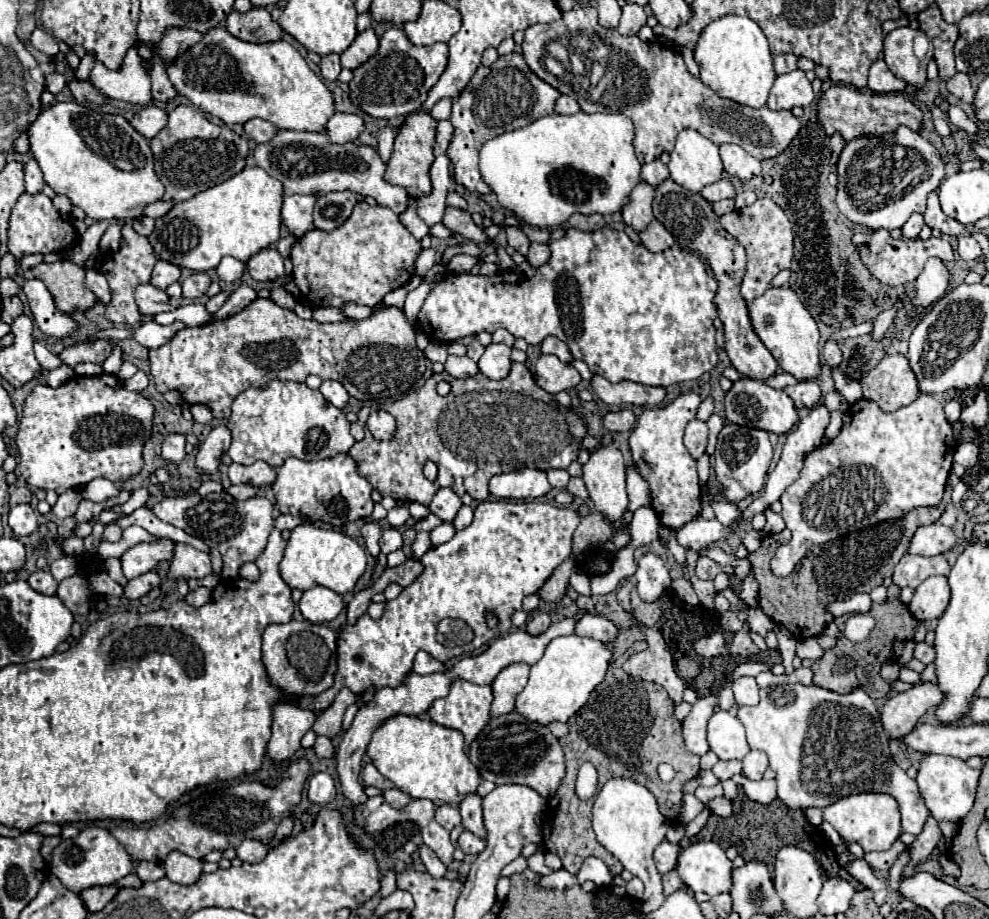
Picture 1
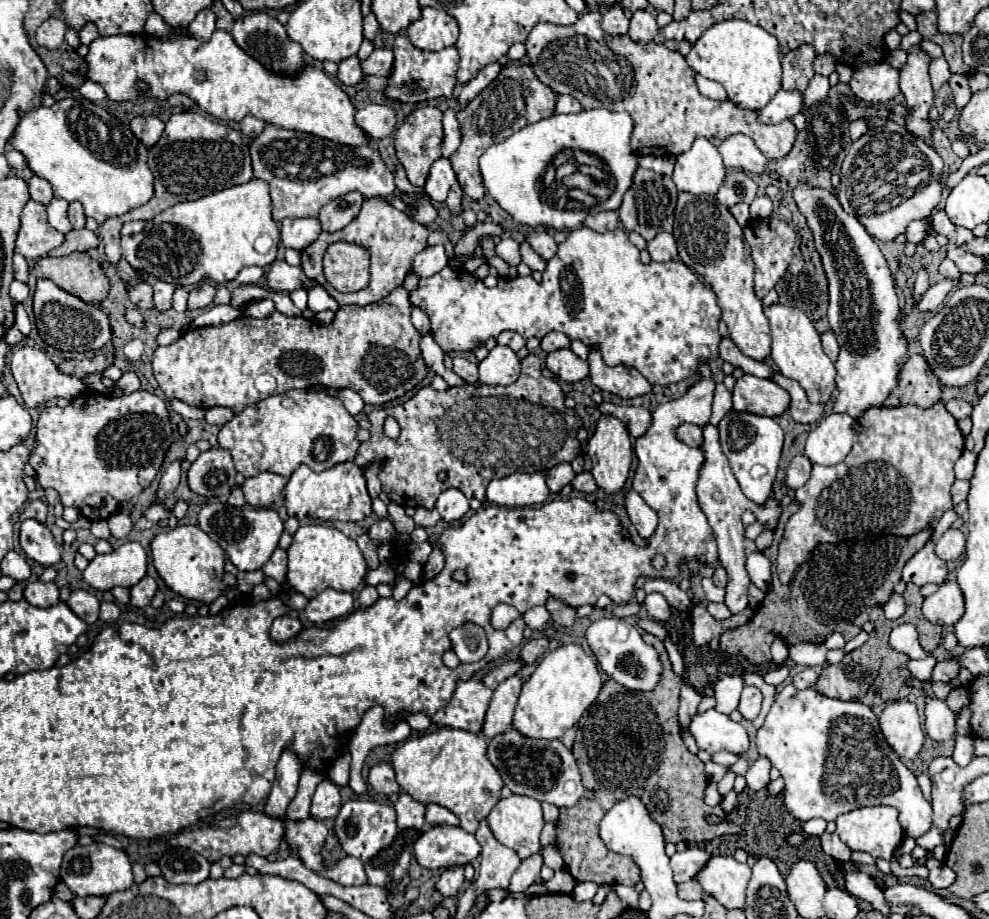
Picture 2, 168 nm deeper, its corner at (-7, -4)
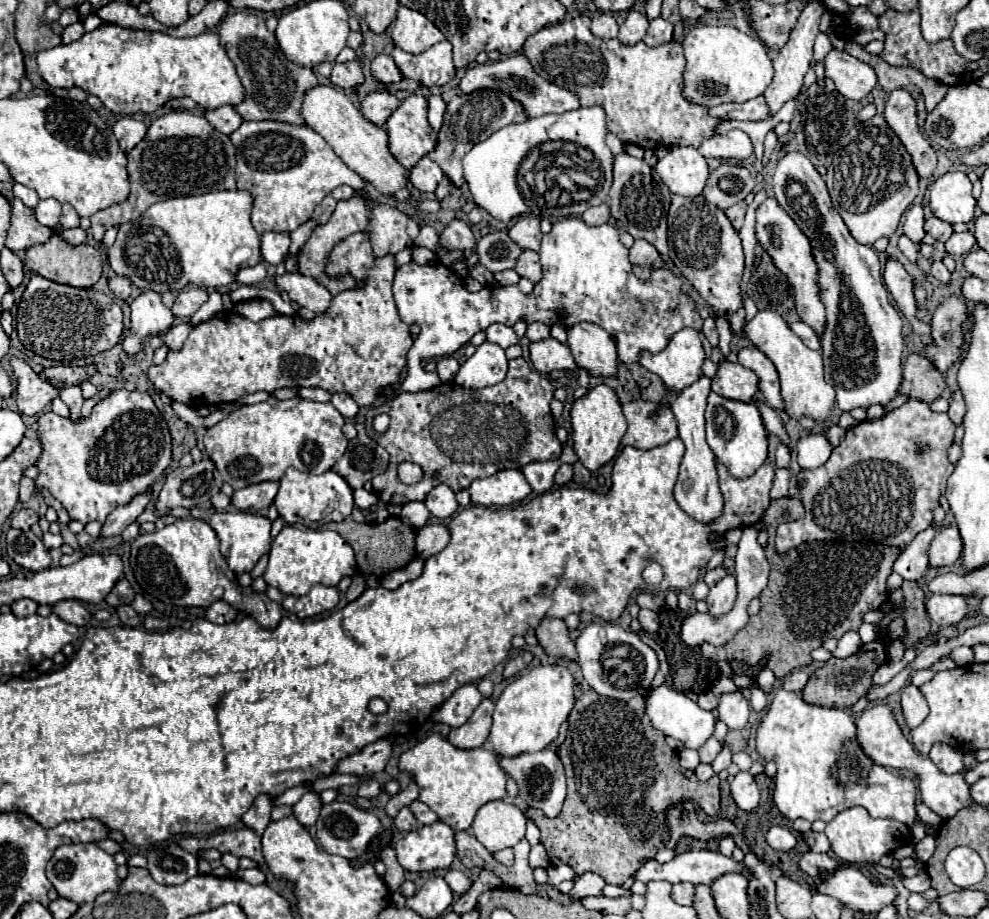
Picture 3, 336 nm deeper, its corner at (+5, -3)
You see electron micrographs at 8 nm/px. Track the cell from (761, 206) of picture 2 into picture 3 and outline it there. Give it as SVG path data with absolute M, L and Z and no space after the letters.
M767 197L757 207L757 227L755 227L755 231L757 231L759 243L773 257L775 265L789 277L789 281L795 289L795 303L797 303L799 317L821 335L821 331L825 329L825 307L819 299L817 265L813 261L813 255L811 255L809 239L801 233L801 229L795 225L795 221L781 209L781 205L773 197Z

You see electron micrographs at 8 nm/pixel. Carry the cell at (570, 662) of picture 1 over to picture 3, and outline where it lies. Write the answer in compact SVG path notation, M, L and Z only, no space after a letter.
M537 665L525 677L513 679L495 703L493 727L489 741L495 753L515 757L519 753L535 753L545 749L557 735L561 723L567 721L575 705L575 679L565 665Z

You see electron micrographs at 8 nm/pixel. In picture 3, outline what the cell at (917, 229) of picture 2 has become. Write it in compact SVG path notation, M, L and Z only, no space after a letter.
M905 235L899 237L899 249L901 249L901 253L903 253L907 259L915 261L915 257L917 257L917 247L915 247Z

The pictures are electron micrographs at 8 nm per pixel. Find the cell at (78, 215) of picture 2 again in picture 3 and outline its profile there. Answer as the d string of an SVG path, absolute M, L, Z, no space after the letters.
M65 203L63 205L63 215L61 215L61 227L63 229L71 229L71 227L79 227L79 215L77 215L77 211L69 205L69 203Z

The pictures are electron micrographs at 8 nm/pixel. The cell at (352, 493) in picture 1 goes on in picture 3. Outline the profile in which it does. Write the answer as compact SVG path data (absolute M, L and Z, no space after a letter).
M293 467L285 471L285 475L279 481L279 491L275 495L275 507L279 515L289 525L327 525L331 521L343 521L353 511L353 489L349 483L335 471L327 471L323 475L313 473L301 473Z

